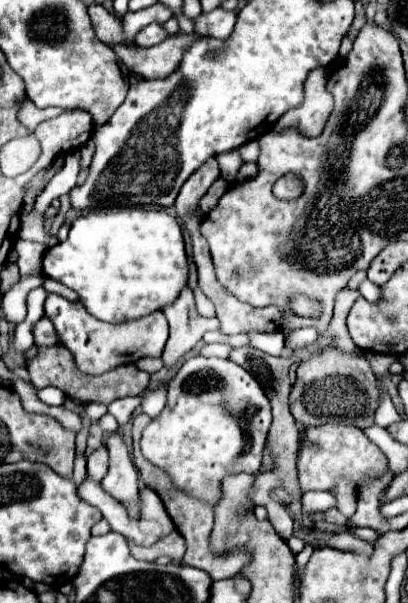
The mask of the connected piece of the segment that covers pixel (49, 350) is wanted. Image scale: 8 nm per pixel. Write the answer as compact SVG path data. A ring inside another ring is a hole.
M62 344L56 346L36 346L38 352L34 358L24 360L24 366L30 374L30 380L36 388L46 388L46 386L54 386L60 388L68 398L76 398L82 404L90 404L90 402L100 402L100 404L110 404L118 398L124 396L138 396L148 388L148 380L150 374L138 370L134 364L122 364L106 374L100 376L88 376L82 374L76 364L74 364L74 356L70 354L70 350L66 350Z

